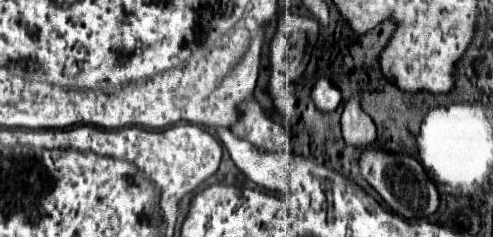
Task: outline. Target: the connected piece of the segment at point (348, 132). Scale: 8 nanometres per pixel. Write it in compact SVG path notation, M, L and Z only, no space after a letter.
M351 97L345 103L343 117L341 117L341 131L343 131L345 143L357 149L369 147L377 139L377 127L373 119L361 109L357 97Z

